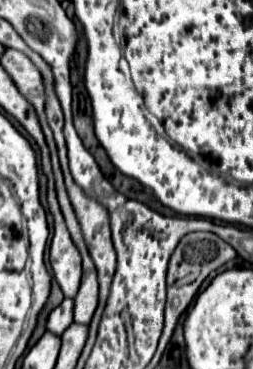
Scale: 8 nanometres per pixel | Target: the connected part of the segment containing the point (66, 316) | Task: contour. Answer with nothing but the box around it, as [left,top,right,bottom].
[47,299,73,333]

